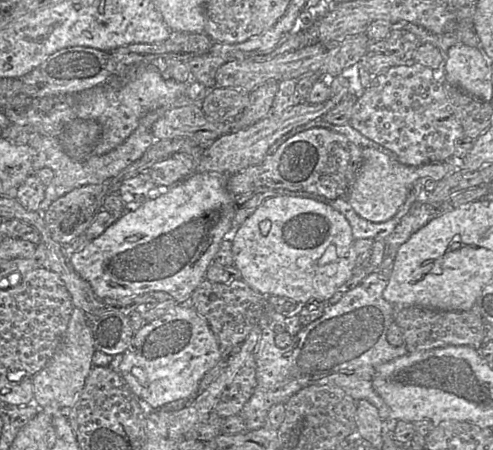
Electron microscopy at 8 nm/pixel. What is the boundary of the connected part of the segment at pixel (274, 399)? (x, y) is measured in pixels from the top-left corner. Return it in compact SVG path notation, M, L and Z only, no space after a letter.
M416 200L385 239L383 260L379 267L358 286L345 293L339 302L325 306L323 315L293 336L288 347L281 349L275 344L274 327L278 319L272 319L263 329L254 355L257 385L238 414L245 421L246 431L264 427L271 406L286 403L296 392L311 385L340 387L355 401L366 399L373 404L378 409L383 424L391 419L389 407L373 388L373 378L381 364L409 352L404 344L394 347L387 341L388 328L394 319L394 306L384 299L383 291L389 282L400 246L435 217L436 208Z

